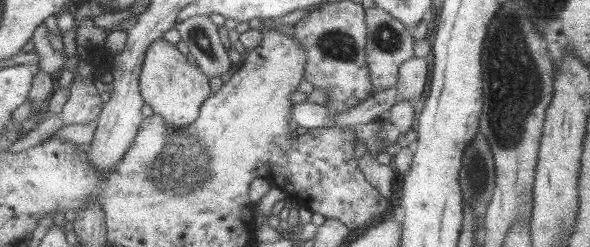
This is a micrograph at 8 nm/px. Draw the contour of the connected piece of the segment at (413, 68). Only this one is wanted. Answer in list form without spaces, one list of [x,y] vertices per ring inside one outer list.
[[[412,57],[400,64],[398,80],[395,84],[397,100],[415,102],[424,92],[428,80],[428,62],[425,58]]]

